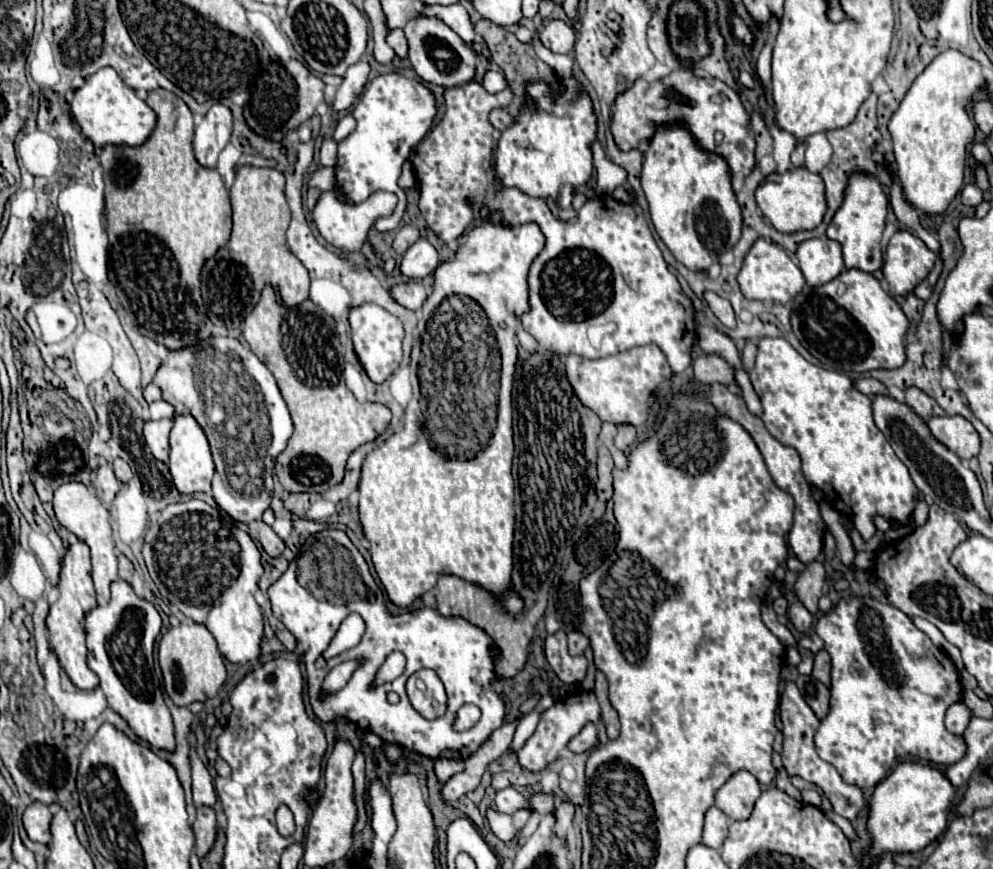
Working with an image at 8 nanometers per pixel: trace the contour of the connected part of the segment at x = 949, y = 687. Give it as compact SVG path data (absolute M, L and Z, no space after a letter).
M844 598L834 610L818 618L814 630L824 640L824 650L832 658L830 712L814 734L816 752L838 770L846 784L862 790L874 788L902 758L950 766L966 756L964 738L948 732L944 726L948 706L962 696L958 672L944 652L934 648L932 640L902 610L874 600Z

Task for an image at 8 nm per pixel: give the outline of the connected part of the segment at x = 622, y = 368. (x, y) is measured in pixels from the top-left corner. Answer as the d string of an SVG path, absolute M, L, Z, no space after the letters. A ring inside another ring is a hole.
M648 344L648 346L630 348L626 352L620 352L608 358L598 358L598 360L588 360L578 354L568 354L566 376L576 396L580 398L580 402L592 408L602 422L640 426L648 418L646 400L650 392L658 384L668 380L672 376L672 370L662 350L656 344Z

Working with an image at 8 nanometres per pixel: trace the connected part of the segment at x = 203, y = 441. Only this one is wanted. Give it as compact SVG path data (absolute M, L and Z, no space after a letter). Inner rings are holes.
M178 414L174 418L174 428L170 432L170 474L174 478L176 488L182 494L206 492L210 494L210 482L214 476L214 462L208 446L208 438L200 424L190 414Z

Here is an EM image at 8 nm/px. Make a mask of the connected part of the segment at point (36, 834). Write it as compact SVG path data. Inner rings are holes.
M32 802L22 816L24 828L30 836L30 840L40 842L40 844L50 844L52 834L50 834L50 822L52 822L52 812L48 810L46 804L42 802Z

